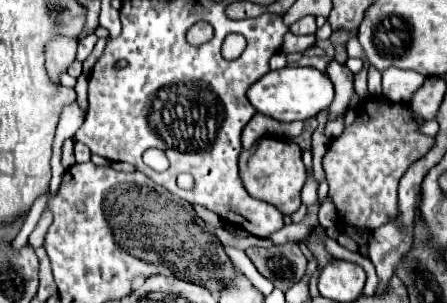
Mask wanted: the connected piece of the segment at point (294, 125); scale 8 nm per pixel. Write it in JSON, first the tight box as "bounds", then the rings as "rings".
{"bounds":[242,113,304,149],"rings":[[[256,113],[242,131],[242,147],[250,149],[258,139],[262,139],[266,135],[292,139],[292,137],[300,135],[302,129],[304,129],[304,121],[282,123],[282,121],[272,121],[272,117],[264,117],[264,115]]]}

